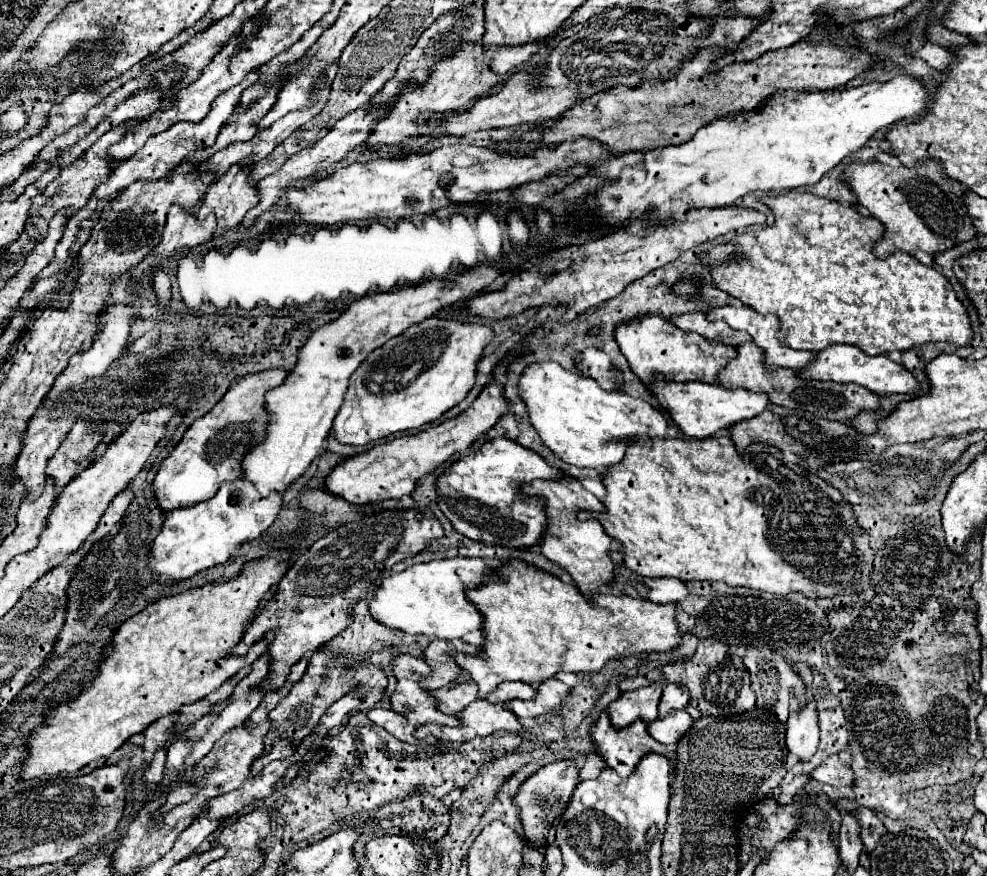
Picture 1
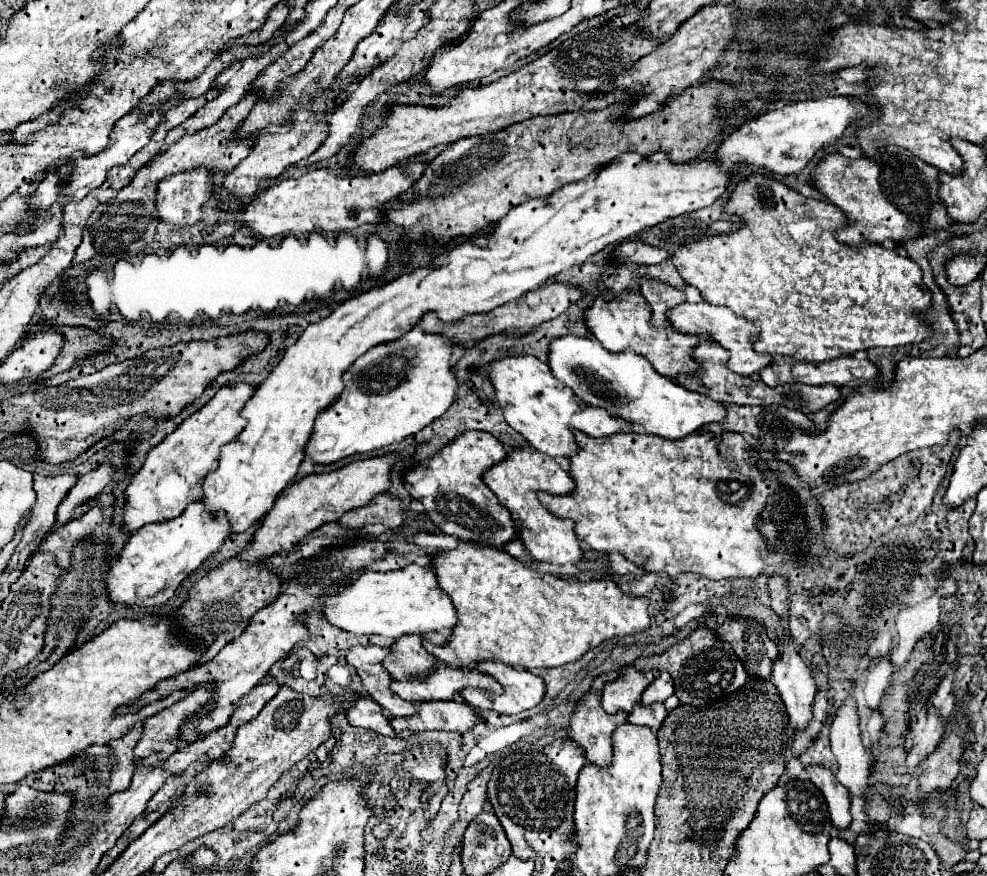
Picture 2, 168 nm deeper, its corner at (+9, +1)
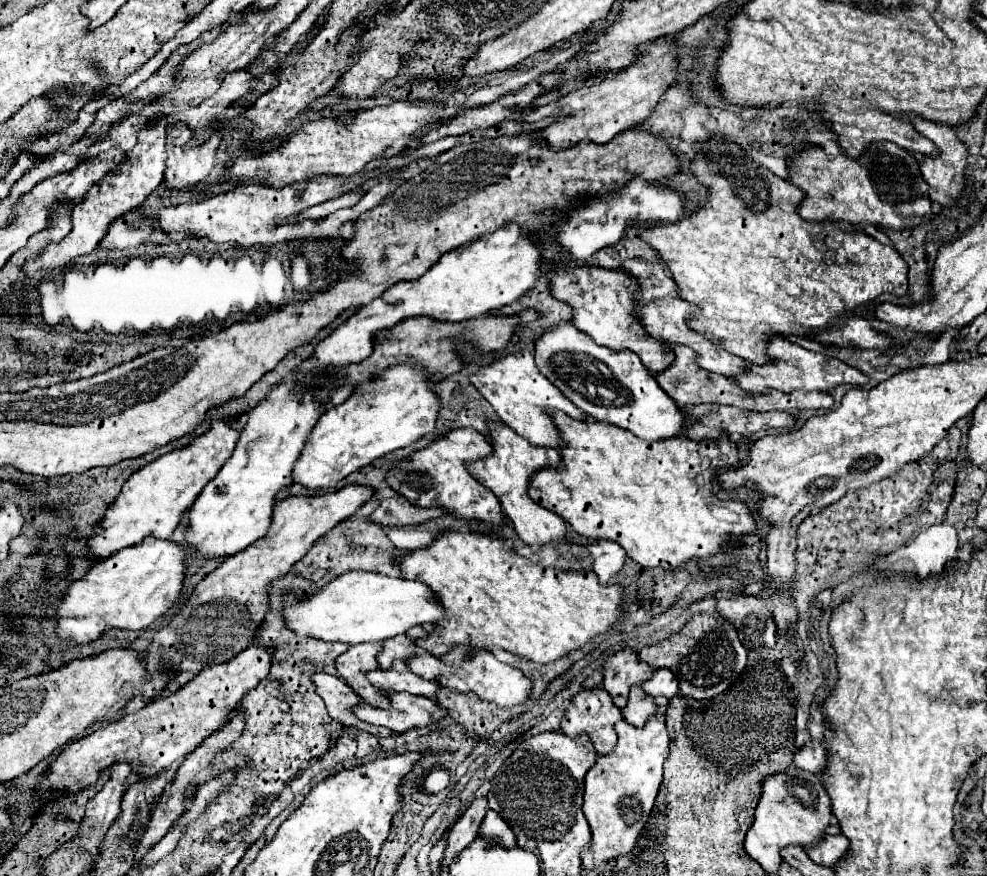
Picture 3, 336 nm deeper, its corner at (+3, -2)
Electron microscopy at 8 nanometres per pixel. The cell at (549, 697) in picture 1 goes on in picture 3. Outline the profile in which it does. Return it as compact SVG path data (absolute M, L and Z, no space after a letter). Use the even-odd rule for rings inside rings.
M457 648L449 654L443 654L441 658L429 652L417 652L417 658L413 658L413 662L407 662L407 666L421 678L437 678L437 682L441 682L441 686L445 688L457 690L461 694L475 694L477 698L485 702L493 702L497 706L511 708L531 700L533 682L519 668L499 662L491 652L481 652L481 654L475 654L471 660L465 660L467 652L469 650L465 648Z

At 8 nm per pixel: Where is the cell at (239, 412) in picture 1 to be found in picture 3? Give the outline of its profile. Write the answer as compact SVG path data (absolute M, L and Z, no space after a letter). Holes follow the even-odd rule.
M211 420L211 428L193 438L189 446L171 450L151 464L137 470L123 486L117 502L109 506L105 512L105 520L89 538L91 556L103 560L121 548L139 544L147 534L157 538L169 538L177 524L181 522L183 514L193 506L199 492L205 484L221 470L225 460L233 454L235 444L241 436L241 430L235 430L235 420Z

